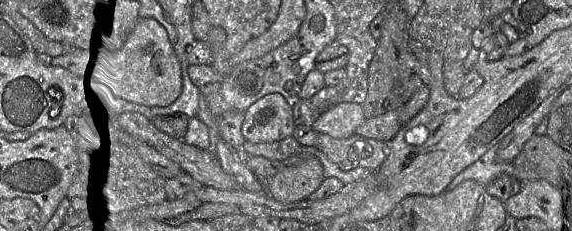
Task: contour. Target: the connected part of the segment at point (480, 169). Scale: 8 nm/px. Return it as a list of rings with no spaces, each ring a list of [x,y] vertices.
[[[497,145],[490,148],[479,160],[468,166],[447,186],[446,191],[453,190],[460,183],[467,180],[474,180],[486,186],[501,174],[512,175],[512,162],[497,161]]]

